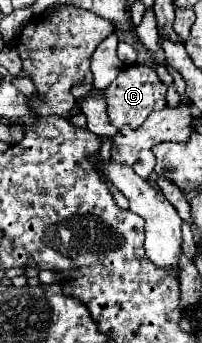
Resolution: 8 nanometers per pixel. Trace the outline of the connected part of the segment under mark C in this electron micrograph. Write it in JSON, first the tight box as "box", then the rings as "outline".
{"box":[103,65,167,129],"outline":[[[131,65],[131,67],[125,67],[123,71],[119,71],[117,79],[103,91],[105,93],[105,101],[107,101],[107,115],[109,115],[109,121],[111,125],[115,127],[123,127],[123,125],[129,125],[133,129],[141,127],[141,123],[157,109],[165,107],[165,93],[167,93],[167,87],[159,81],[157,73],[147,67],[147,65]]]}

